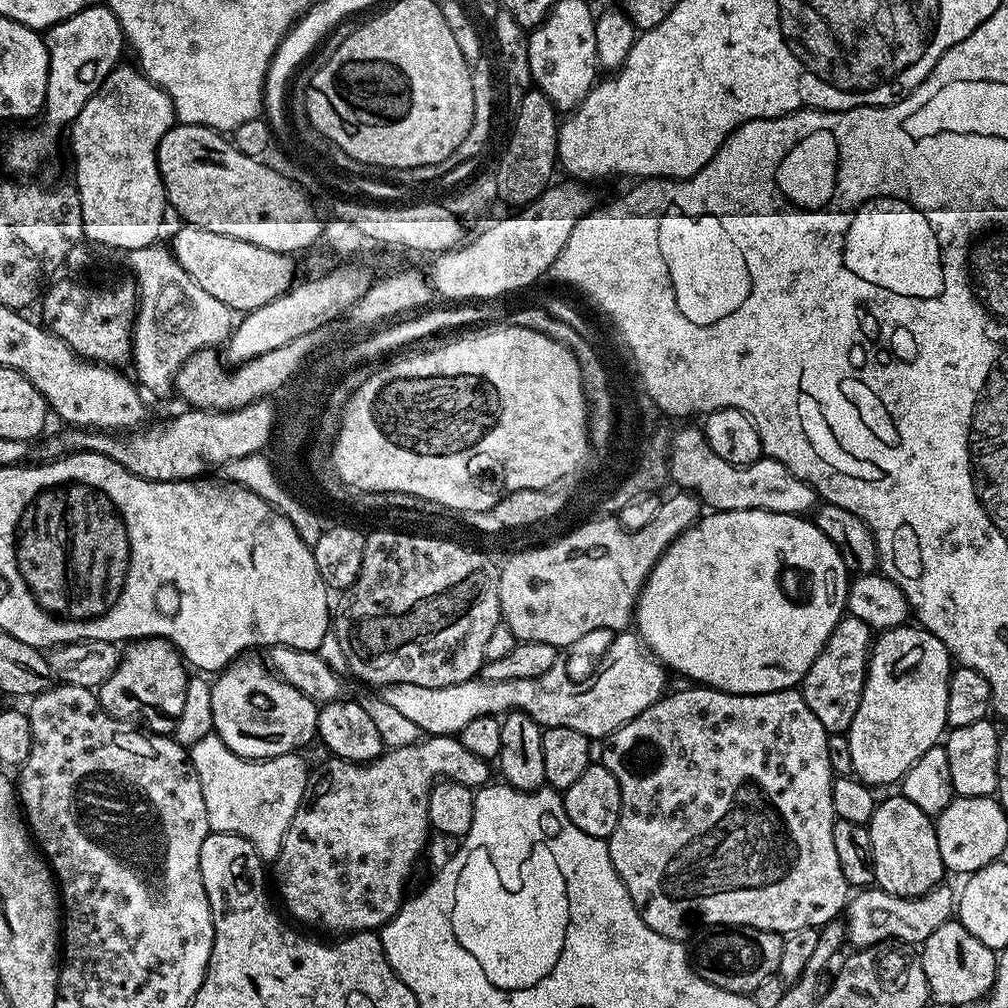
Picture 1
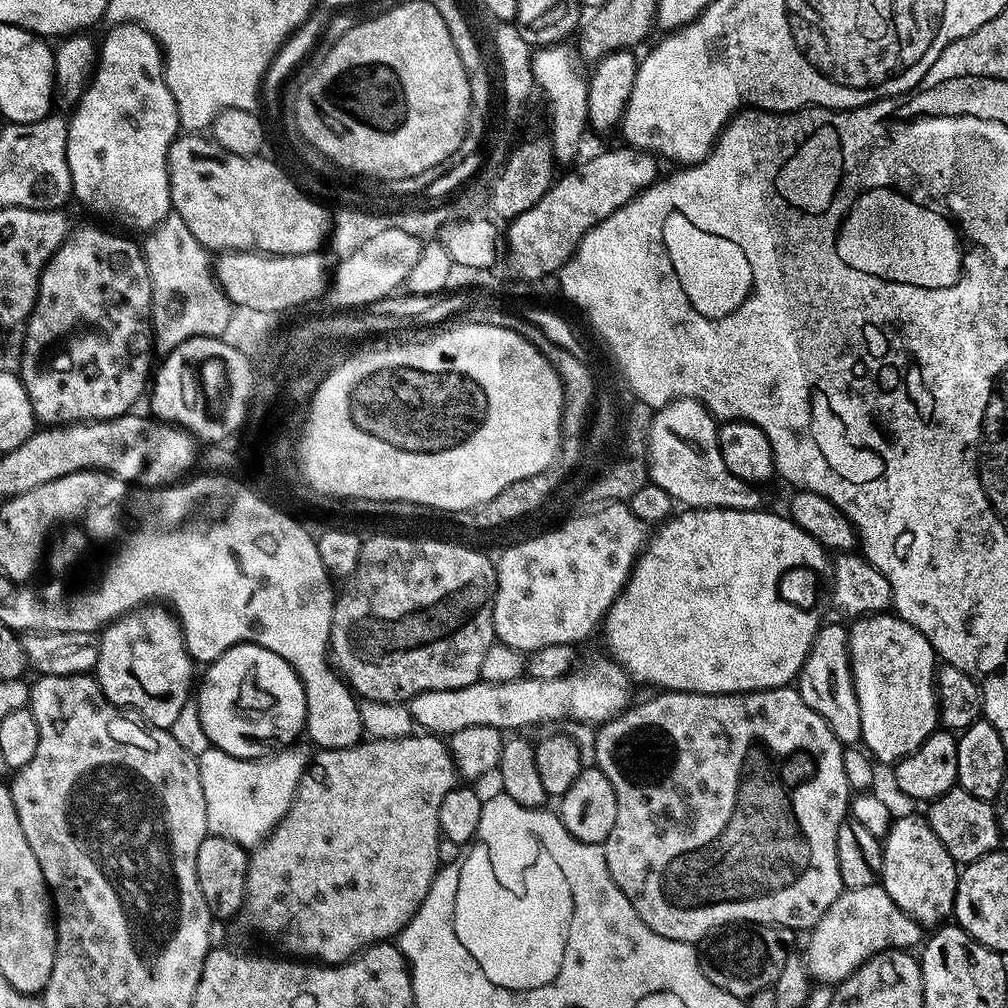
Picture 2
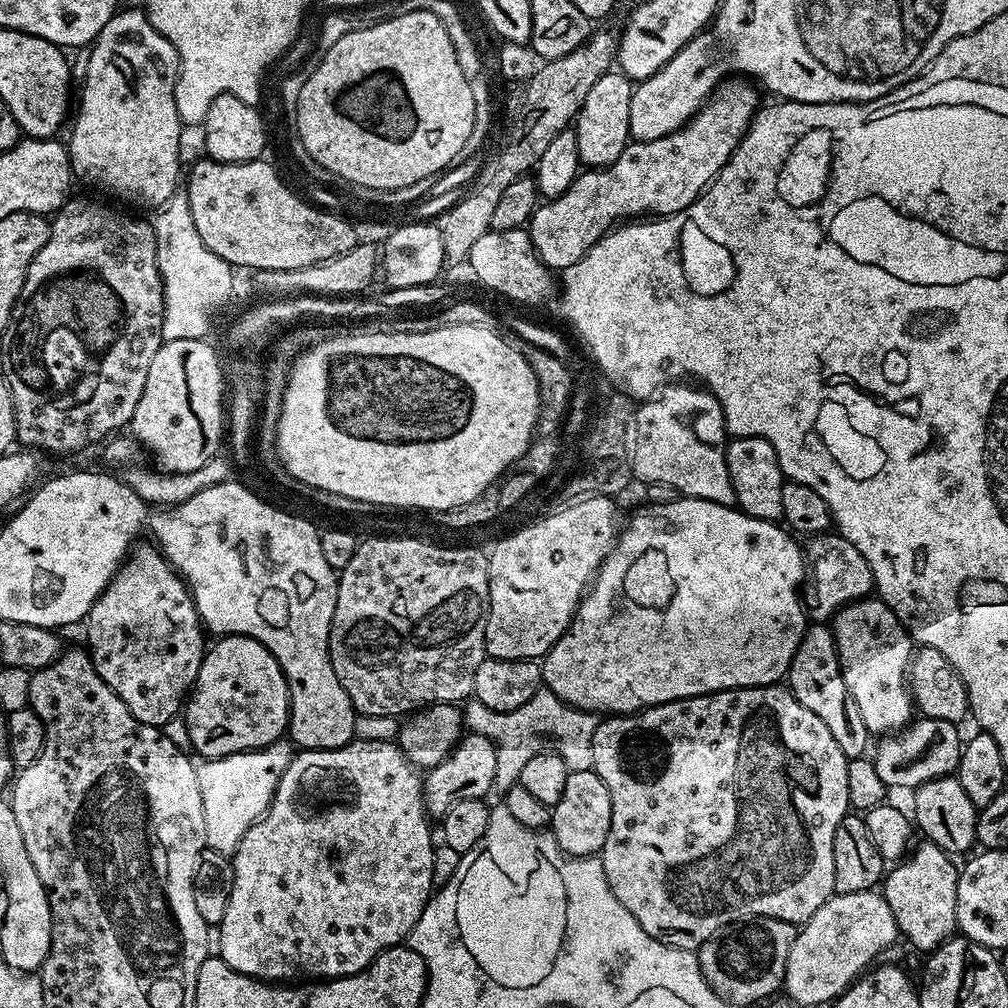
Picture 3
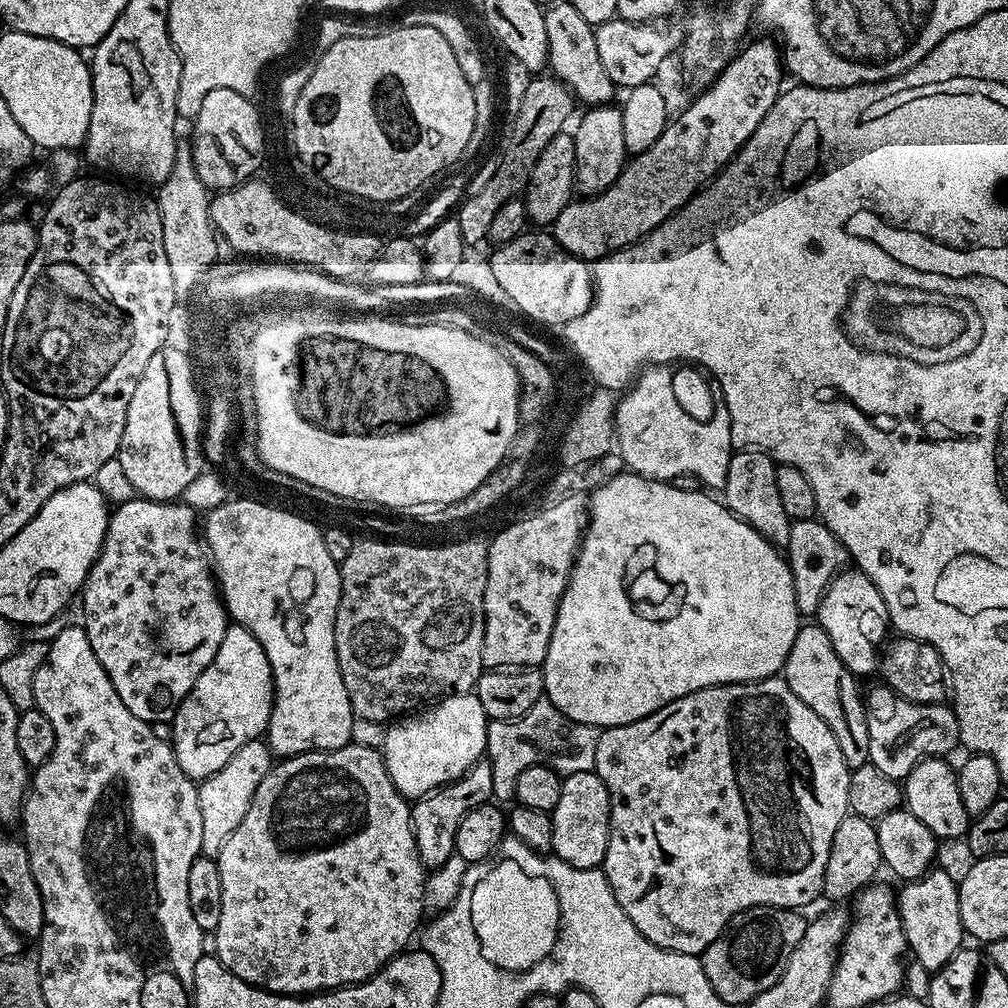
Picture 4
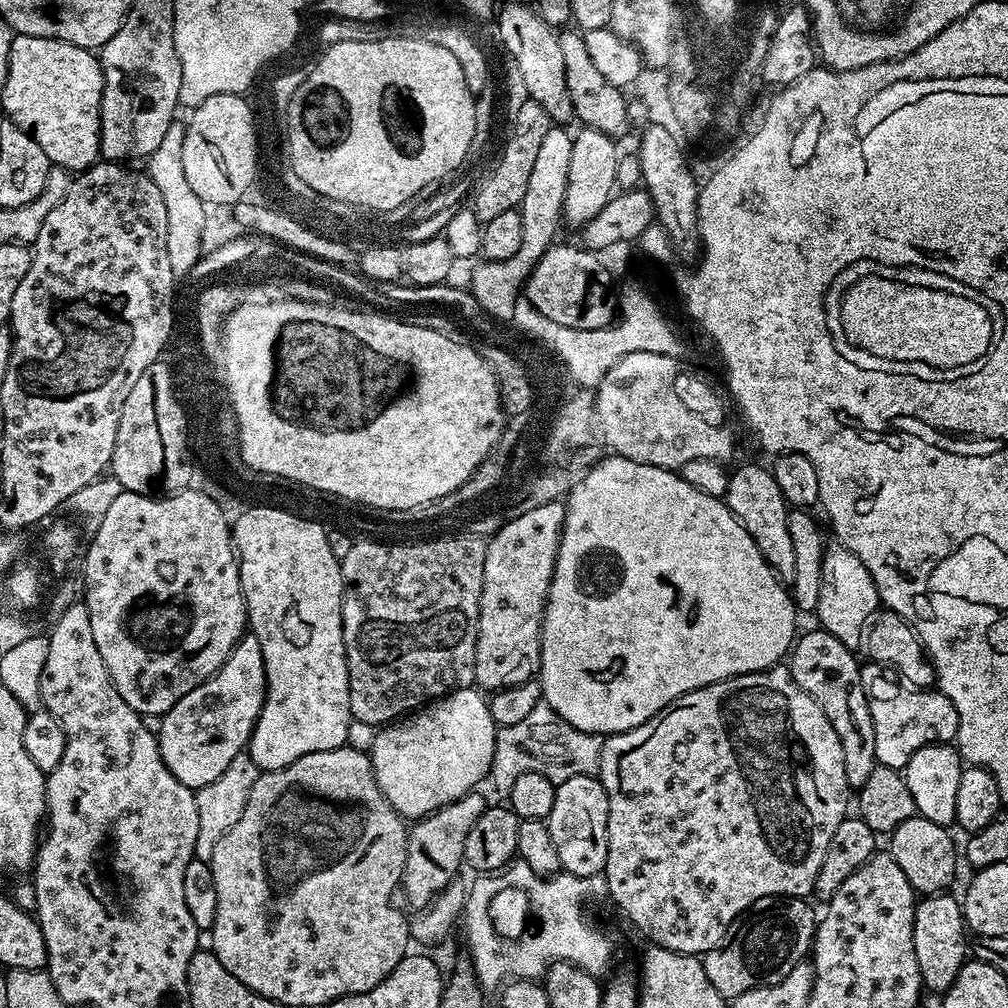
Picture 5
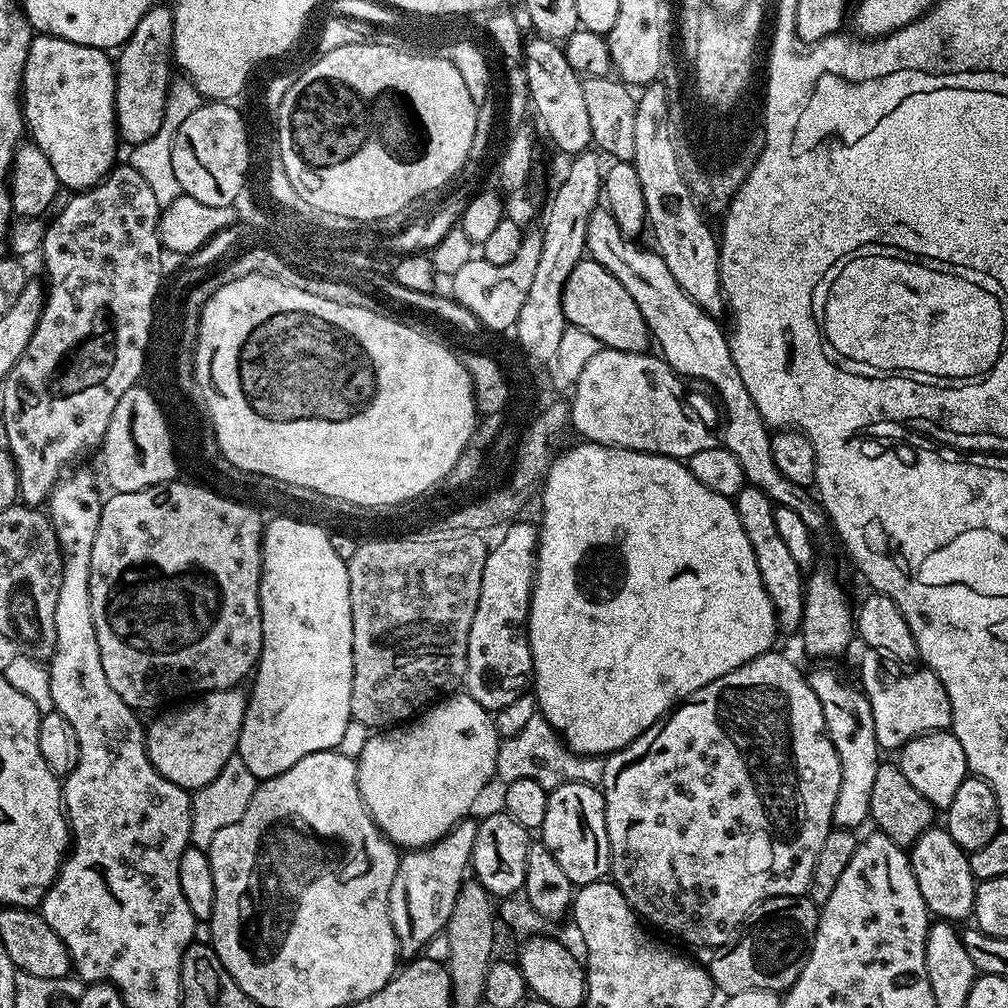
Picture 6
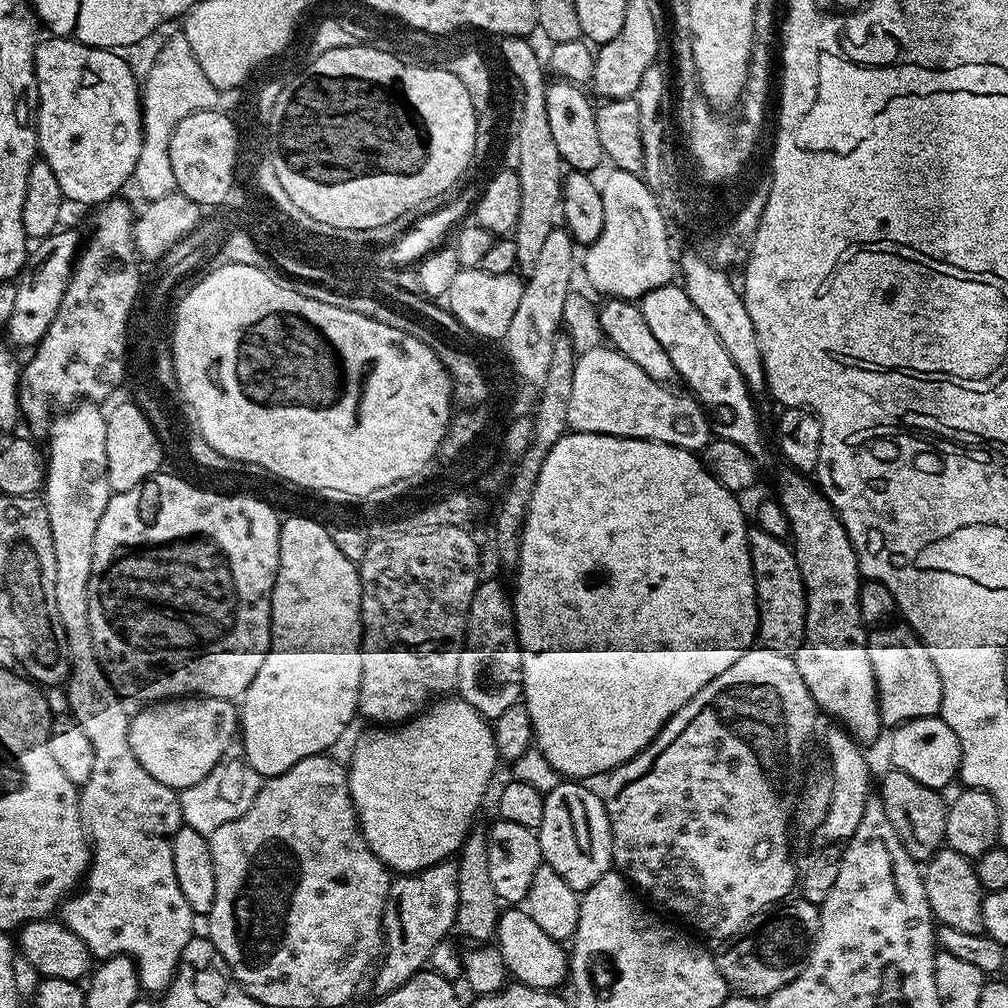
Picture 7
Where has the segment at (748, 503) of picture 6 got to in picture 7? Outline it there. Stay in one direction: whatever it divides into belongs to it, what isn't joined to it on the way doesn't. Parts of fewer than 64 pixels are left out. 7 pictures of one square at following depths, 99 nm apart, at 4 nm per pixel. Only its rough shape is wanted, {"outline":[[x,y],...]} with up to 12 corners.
{"outline":[[755,526],[759,643],[795,653],[806,594],[796,553]]}

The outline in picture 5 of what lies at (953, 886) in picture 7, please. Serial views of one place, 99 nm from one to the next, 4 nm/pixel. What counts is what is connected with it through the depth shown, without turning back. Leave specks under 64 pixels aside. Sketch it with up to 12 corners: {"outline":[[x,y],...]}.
{"outline":[[917,814],[890,833],[890,855],[918,894],[951,889],[956,848]]}

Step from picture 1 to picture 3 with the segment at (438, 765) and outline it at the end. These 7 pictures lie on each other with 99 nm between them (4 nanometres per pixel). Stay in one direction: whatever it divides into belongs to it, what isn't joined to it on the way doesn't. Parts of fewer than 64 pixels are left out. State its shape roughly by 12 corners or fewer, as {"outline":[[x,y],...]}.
{"outline":[[399,743],[297,751],[230,857],[220,959],[323,982],[433,895]]}

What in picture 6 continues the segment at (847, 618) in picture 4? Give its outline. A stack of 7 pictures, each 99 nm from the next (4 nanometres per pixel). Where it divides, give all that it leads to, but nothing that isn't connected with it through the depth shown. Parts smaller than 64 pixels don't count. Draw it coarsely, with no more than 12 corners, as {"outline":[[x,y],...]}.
{"outline":[[598,206],[587,255],[638,302],[659,355],[720,403],[719,443],[745,481],[813,534],[830,524],[774,463],[772,432],[725,329]]}

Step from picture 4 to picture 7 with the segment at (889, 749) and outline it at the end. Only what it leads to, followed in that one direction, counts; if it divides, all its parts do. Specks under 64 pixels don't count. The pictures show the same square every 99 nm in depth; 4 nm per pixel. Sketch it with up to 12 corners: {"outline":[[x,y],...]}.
{"outline":[[903,623],[868,632],[881,725],[937,715],[930,650]]}

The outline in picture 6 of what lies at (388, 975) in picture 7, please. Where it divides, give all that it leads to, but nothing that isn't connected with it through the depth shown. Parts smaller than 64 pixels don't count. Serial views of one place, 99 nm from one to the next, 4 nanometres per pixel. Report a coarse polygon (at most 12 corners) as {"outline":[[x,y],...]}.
{"outline":[[477,821],[401,855],[390,922],[401,957],[443,933]]}

